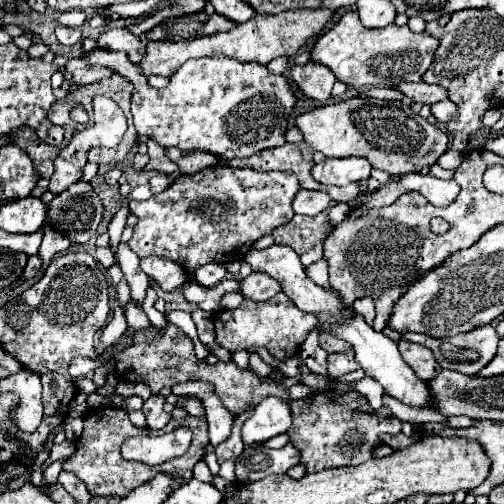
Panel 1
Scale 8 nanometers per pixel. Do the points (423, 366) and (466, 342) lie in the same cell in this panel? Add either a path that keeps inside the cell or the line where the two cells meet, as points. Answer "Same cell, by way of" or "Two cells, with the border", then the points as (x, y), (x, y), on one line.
Two cells, with the border (403, 338), (407, 339), (408, 341), (411, 341), (412, 343), (417, 343), (430, 349), (430, 351), (434, 354), (436, 361), (441, 365), (441, 370)

